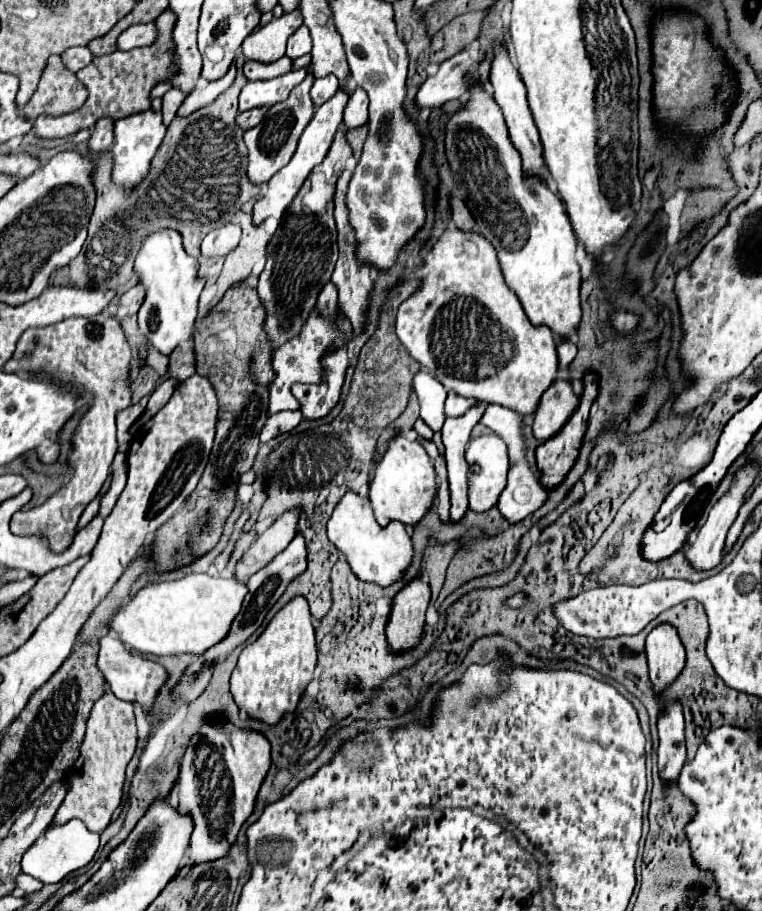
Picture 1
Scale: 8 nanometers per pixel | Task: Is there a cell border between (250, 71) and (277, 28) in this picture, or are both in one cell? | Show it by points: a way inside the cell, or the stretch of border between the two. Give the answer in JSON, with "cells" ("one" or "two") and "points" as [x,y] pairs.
{"cells":"two","points":[[246,59],[257,60],[257,62],[271,63],[276,62],[277,60],[279,60],[279,58],[282,58],[284,55],[286,55]]}

